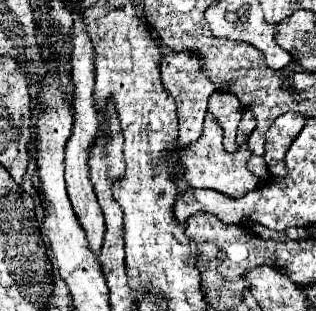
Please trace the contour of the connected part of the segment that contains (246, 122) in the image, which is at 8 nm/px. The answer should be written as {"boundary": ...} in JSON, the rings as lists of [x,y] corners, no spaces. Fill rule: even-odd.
{"boundary":[[[246,111],[246,113],[242,115],[242,119],[240,119],[240,125],[238,125],[238,139],[236,139],[236,143],[242,145],[242,141],[246,139],[246,135],[248,135],[252,129],[254,129],[254,115],[252,115],[250,111]]]}

